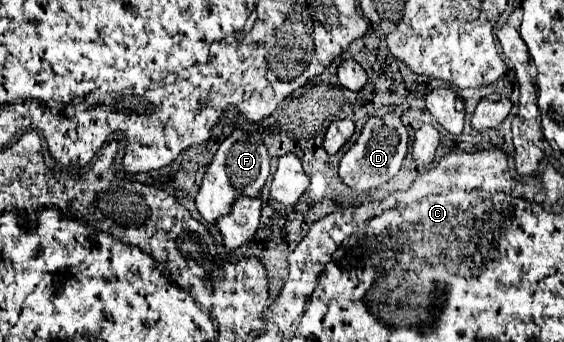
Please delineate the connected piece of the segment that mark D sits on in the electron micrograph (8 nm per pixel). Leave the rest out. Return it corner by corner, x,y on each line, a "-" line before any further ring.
387,110
383,114
371,116
361,128
357,142
351,144
351,148
341,158
339,176
343,178
347,186
357,188
357,190
367,192
367,190
379,188
381,184
385,184
399,172
401,162
407,154
407,146
409,146
409,132
395,110

